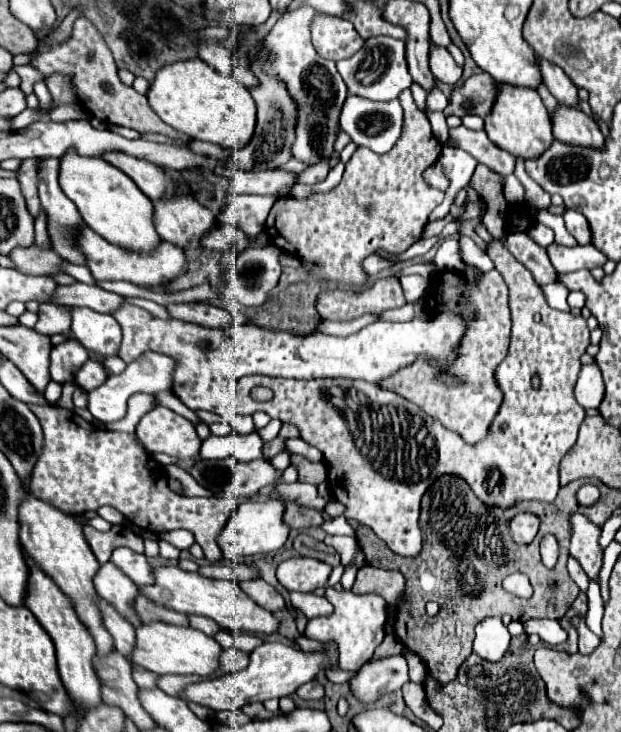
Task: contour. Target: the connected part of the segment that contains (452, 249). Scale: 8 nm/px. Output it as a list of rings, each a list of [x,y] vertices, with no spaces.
[[[447,240],[439,246],[437,254],[435,254],[435,260],[437,262],[437,268],[441,270],[453,270],[453,272],[459,272],[463,276],[467,276],[467,280],[473,280],[479,272],[471,266],[465,266],[459,258],[459,244],[453,242],[453,240]]]

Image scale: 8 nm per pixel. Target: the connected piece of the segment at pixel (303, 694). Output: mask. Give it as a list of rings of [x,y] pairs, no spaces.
[[[307,682],[297,688],[297,696],[303,700],[319,700],[323,698],[323,686],[319,682]]]

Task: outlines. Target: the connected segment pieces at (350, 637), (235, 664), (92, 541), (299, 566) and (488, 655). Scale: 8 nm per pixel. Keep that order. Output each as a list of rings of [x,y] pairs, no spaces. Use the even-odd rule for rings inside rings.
[[[327,588],[325,592],[327,600],[335,606],[335,612],[331,616],[321,616],[321,618],[313,618],[307,622],[305,628],[305,636],[313,638],[317,642],[335,642],[337,644],[337,652],[339,652],[339,668],[341,670],[355,670],[361,668],[375,652],[375,648],[383,642],[385,632],[385,620],[387,620],[387,610],[385,610],[385,600],[377,594],[353,594],[347,590],[333,590]]]
[[[233,646],[233,648],[221,652],[221,656],[219,656],[219,668],[211,676],[221,676],[221,674],[243,670],[247,666],[247,662],[249,662],[249,654],[243,652],[241,648],[237,648],[237,646]]]
[[[111,528],[109,532],[101,532],[101,534],[93,534],[89,538],[89,546],[93,550],[93,554],[97,556],[99,564],[109,562],[111,552],[119,546],[127,546],[133,552],[143,552],[143,540],[133,534],[129,528]]]
[[[289,558],[277,566],[277,580],[289,592],[309,594],[327,584],[331,566],[315,558]]]
[[[488,617],[475,626],[473,652],[487,662],[498,662],[506,655],[511,636],[499,617]]]

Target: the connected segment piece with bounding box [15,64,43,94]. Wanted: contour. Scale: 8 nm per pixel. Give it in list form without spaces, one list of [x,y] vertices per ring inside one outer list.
[[[31,64],[17,66],[17,68],[15,68],[15,72],[21,76],[21,90],[23,90],[25,94],[31,94],[33,84],[35,84],[37,80],[43,80],[43,76],[41,76],[41,74],[31,66]]]

